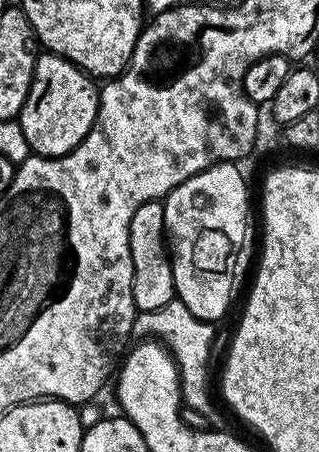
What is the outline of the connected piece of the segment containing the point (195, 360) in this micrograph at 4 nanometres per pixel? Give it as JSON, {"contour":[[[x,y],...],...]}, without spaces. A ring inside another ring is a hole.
{"contour":[[[173,299],[170,303],[166,303],[166,307],[158,307],[158,311],[137,312],[132,328],[132,337],[155,339],[163,344],[164,348],[171,353],[172,358],[176,360],[176,370],[180,373],[180,396],[183,404],[204,413],[212,427],[220,427],[223,426],[220,424],[223,423],[224,417],[218,410],[212,409],[212,393],[208,390],[208,360],[212,357],[212,329],[214,329],[213,322],[198,319],[198,315],[194,315],[194,311],[190,311],[190,307],[186,307],[186,303]]]}

